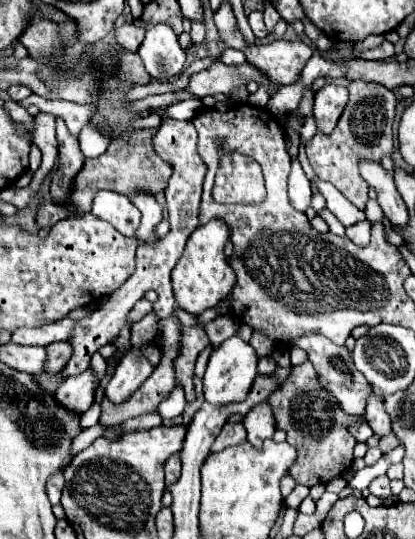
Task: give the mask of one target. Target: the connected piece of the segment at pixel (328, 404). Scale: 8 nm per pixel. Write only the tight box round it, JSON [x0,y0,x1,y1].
[268,361,366,487]

